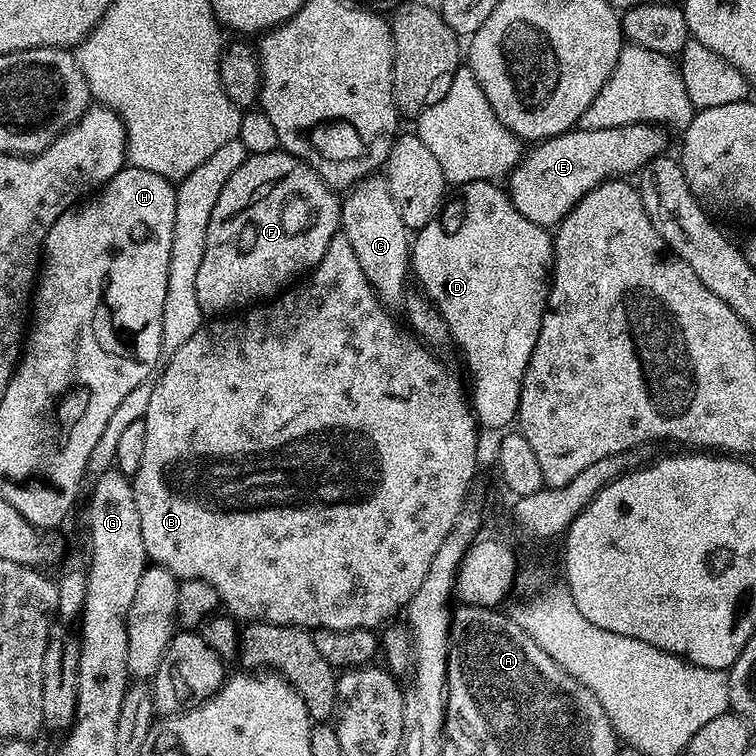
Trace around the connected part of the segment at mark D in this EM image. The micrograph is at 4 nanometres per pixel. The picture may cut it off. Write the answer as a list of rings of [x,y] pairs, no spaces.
[[[475,180],[463,185],[464,192],[464,217],[460,225],[453,232],[447,232],[440,225],[439,219],[434,219],[424,228],[415,233],[410,244],[410,272],[417,280],[419,291],[423,292],[434,307],[442,314],[446,322],[448,332],[452,335],[455,347],[464,355],[468,368],[472,371],[472,388],[470,384],[470,407],[476,417],[476,423],[481,429],[504,428],[508,423],[515,421],[520,415],[520,395],[522,394],[522,378],[526,374],[526,366],[530,362],[530,354],[534,354],[534,342],[538,342],[538,330],[542,326],[542,314],[548,301],[548,289],[550,287],[550,269],[552,267],[552,241],[549,229],[530,222],[530,218],[522,218],[518,210],[513,206],[512,199],[508,197],[507,191],[499,183],[490,180]]]

